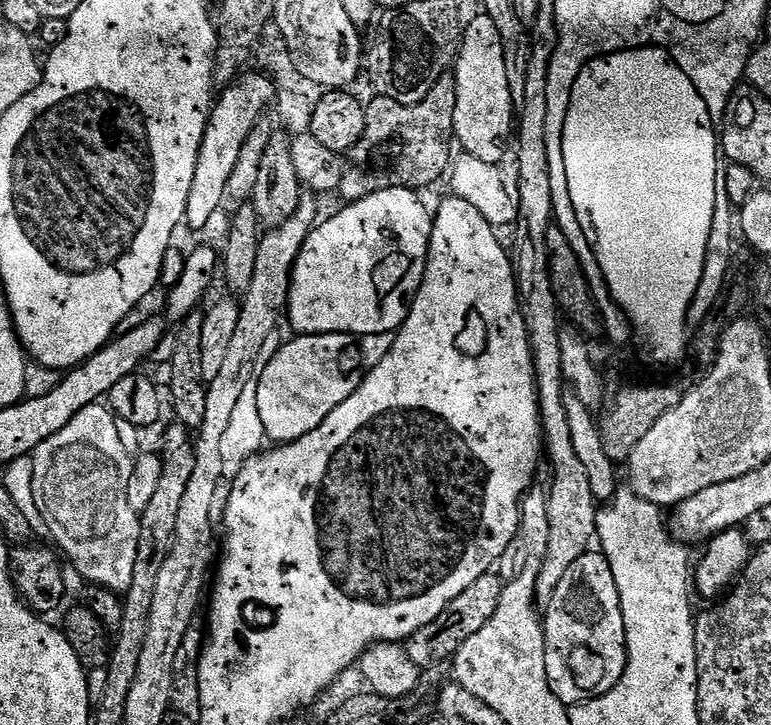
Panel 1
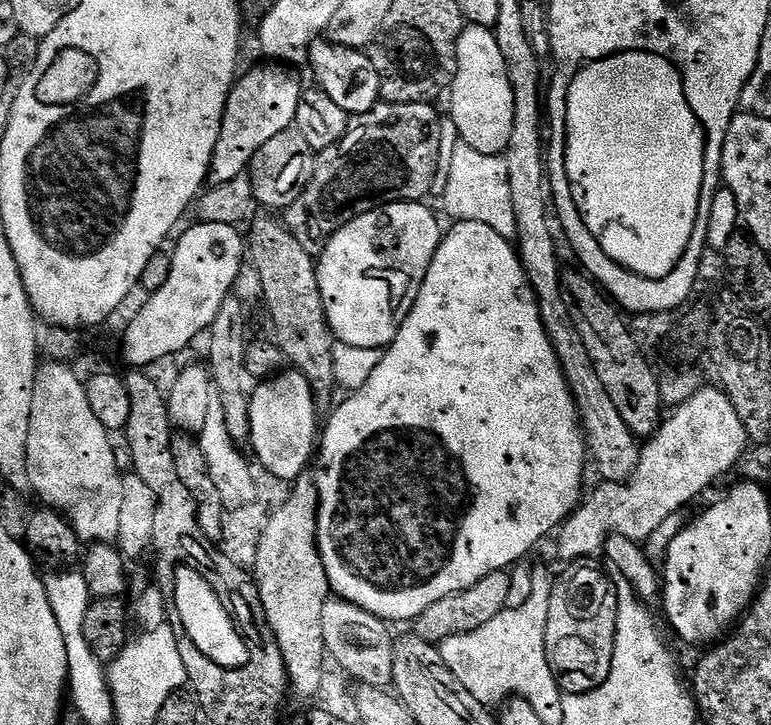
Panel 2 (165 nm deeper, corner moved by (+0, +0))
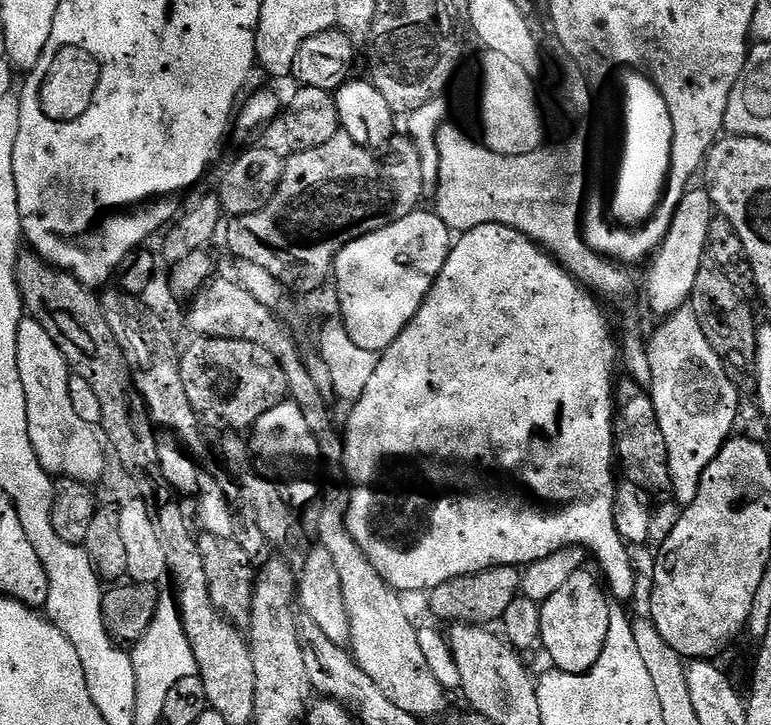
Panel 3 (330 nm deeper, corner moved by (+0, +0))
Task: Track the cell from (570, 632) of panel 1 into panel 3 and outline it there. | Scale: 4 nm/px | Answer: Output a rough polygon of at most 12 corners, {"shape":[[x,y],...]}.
{"shape":[[588,570],[540,604],[553,669],[589,672],[612,604]]}

